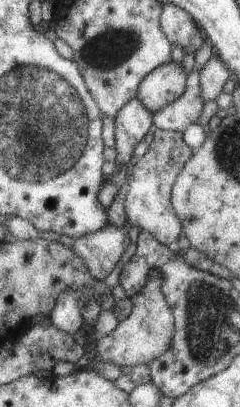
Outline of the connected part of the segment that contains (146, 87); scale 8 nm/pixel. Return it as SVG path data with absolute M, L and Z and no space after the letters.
M170 61L160 65L160 68L152 71L142 81L138 98L144 101L144 105L152 111L152 114L157 113L186 93L187 74L182 61L179 63Z

